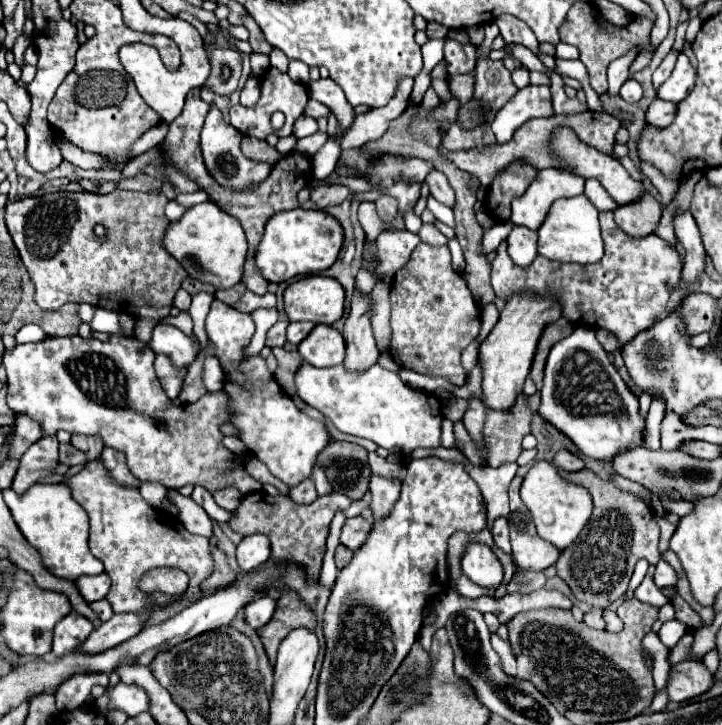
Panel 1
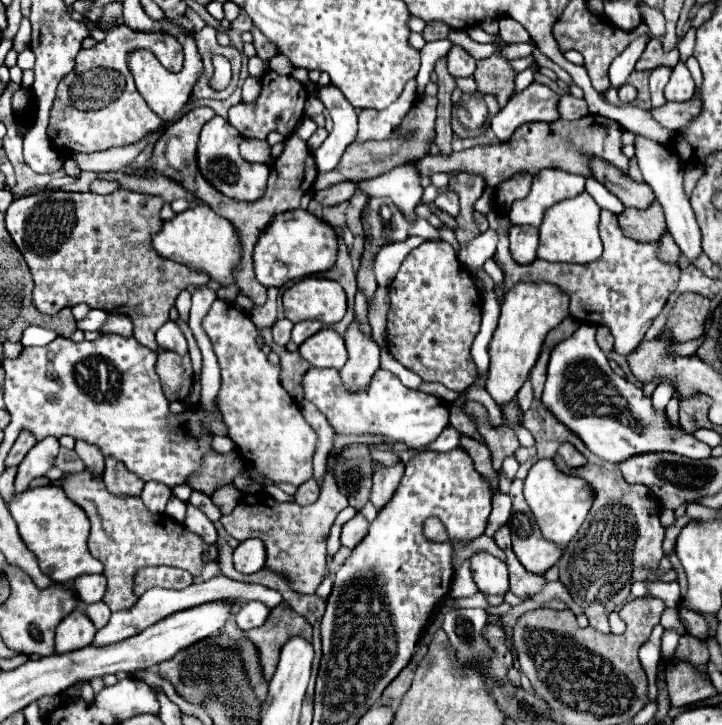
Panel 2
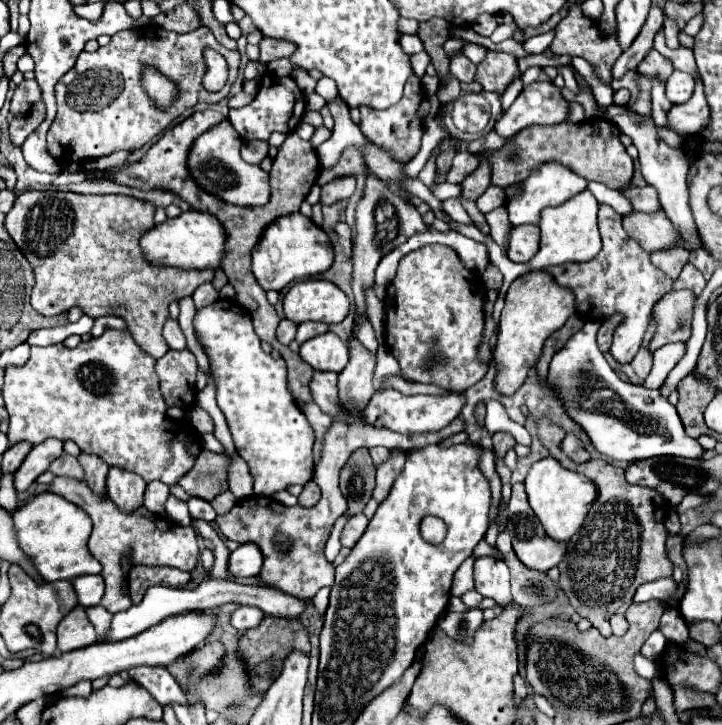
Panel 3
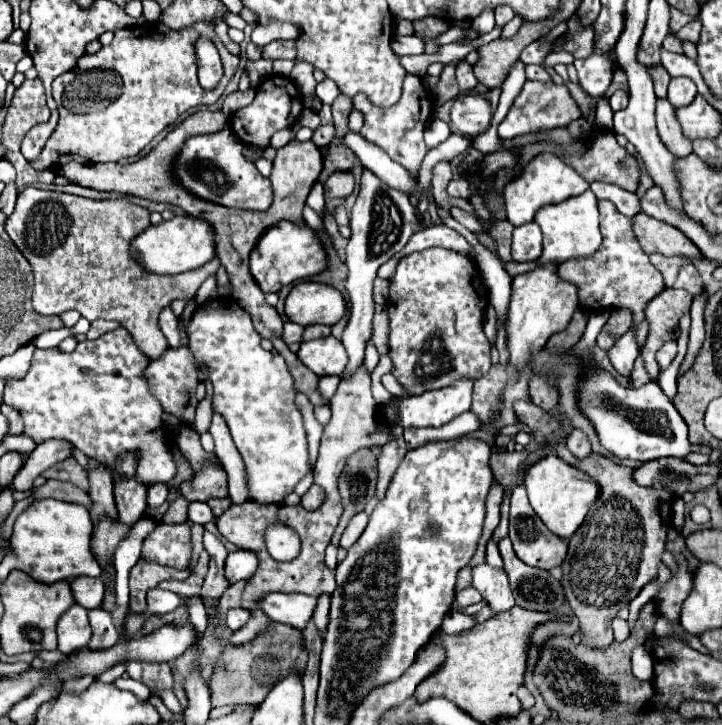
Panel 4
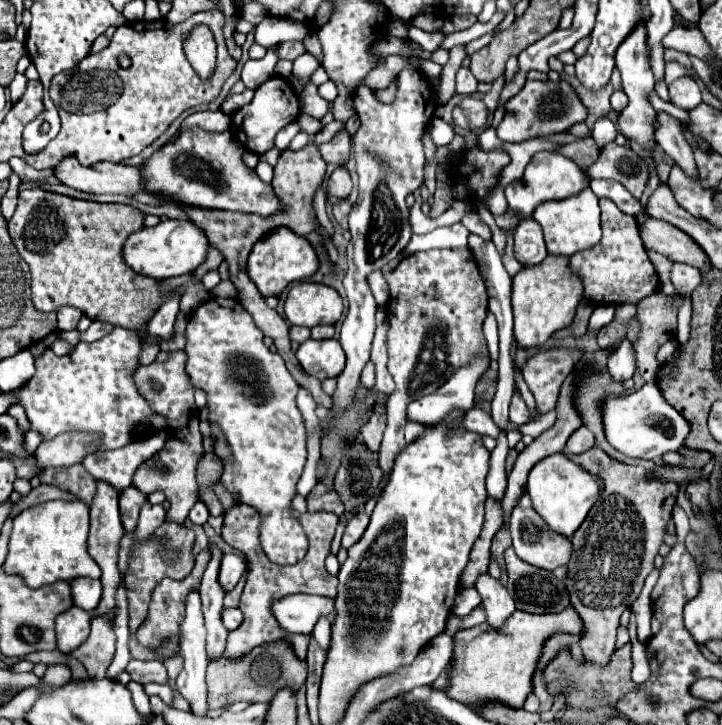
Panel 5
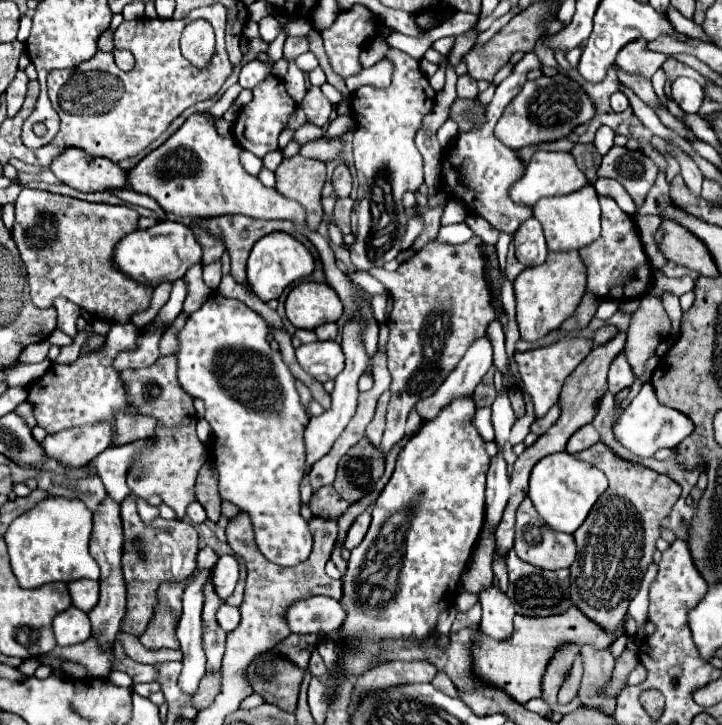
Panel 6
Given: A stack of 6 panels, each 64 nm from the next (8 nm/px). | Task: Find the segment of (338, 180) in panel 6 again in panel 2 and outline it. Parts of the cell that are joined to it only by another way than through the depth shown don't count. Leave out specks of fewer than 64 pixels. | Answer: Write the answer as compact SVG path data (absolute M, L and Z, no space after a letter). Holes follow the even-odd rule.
M346 180L346 182L338 182L338 184L334 184L334 186L326 188L326 190L318 190L314 198L322 206L336 206L340 202L350 200L352 194L354 194L354 190L356 190L356 184L350 182L350 180Z

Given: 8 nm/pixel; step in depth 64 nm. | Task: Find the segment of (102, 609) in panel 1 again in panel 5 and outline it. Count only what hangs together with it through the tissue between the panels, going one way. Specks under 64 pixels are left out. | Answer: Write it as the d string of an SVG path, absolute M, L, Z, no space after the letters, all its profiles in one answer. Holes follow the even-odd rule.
M106 616L92 618L92 632L88 640L70 656L84 664L90 678L106 678L106 670L114 658L114 642L116 636L110 620Z

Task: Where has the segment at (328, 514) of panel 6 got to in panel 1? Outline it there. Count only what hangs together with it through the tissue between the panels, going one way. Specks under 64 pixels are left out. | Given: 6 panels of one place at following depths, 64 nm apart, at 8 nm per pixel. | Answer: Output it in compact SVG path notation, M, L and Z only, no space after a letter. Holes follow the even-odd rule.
M308 478L308 480L300 482L298 486L294 486L294 488L290 490L290 498L292 498L296 504L310 504L310 502L314 502L314 500L318 498L316 488L314 488L314 480Z

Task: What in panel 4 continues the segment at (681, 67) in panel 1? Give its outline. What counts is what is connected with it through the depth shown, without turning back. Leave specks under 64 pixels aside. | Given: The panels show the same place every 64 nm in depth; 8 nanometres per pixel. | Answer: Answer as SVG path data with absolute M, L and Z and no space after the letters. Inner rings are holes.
M672 78L670 80L670 86L668 86L668 102L674 106L674 108L682 108L682 106L688 106L694 98L696 98L696 84L690 80L690 78Z

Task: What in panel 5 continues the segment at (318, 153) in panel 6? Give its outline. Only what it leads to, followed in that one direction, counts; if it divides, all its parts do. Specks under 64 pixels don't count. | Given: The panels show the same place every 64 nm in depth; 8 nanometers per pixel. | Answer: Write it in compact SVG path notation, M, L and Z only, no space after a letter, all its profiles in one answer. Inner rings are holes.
M341 130L328 142L322 146L316 146L320 156L328 162L328 164L346 164L348 158L351 158L351 136L347 130Z

